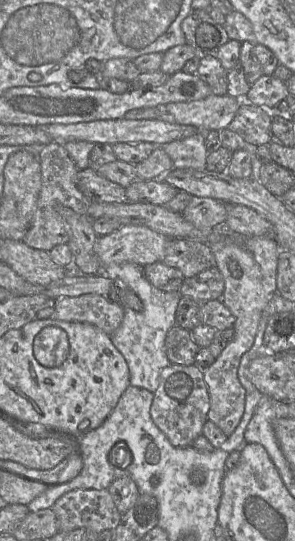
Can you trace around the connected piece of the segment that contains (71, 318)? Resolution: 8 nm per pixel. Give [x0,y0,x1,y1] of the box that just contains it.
[50,294,124,335]

